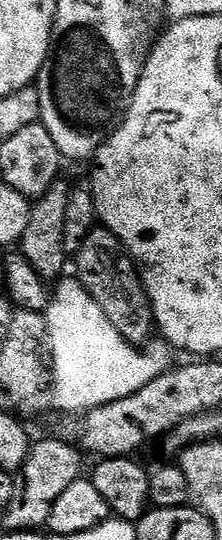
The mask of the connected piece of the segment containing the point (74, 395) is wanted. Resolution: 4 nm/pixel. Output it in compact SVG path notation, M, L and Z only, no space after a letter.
M75 277L61 278L55 284L48 300L46 322L50 390L55 410L83 413L110 401L130 397L130 393L138 393L142 385L150 385L154 377L169 370L170 348L167 343L152 341L143 349L128 343L120 336L118 329L110 325L106 313L98 309L98 301L86 293L80 280Z

